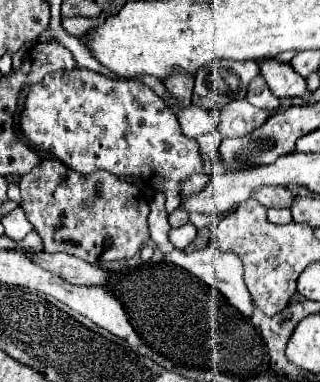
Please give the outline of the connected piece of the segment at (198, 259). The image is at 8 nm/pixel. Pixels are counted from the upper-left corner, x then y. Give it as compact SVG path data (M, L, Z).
M211 241L205 249L197 249L193 253L185 253L185 251L171 251L165 255L165 261L169 263L175 263L183 269L187 269L189 273L193 273L195 277L199 277L201 281L205 281L207 285L219 289L227 299L229 303L239 309L245 317L251 317L253 313L253 301L249 297L249 291L247 291L247 285L243 281L243 265L239 261L239 257L235 253L227 253L227 251L219 251L219 247L215 245L215 241Z

